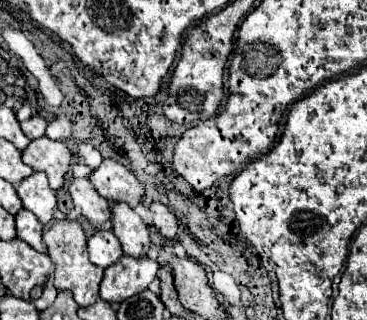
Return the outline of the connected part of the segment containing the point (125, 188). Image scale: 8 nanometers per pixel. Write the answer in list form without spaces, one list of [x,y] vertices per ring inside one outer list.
[[[104,159],[88,179],[104,199],[124,201],[130,207],[136,207],[144,195],[144,185],[134,177],[132,171],[114,159]]]

